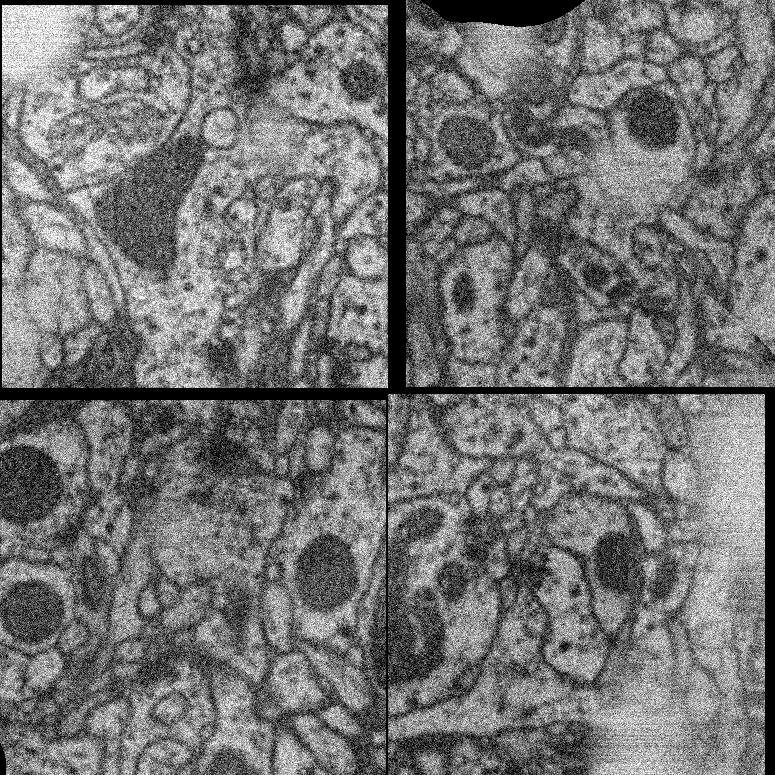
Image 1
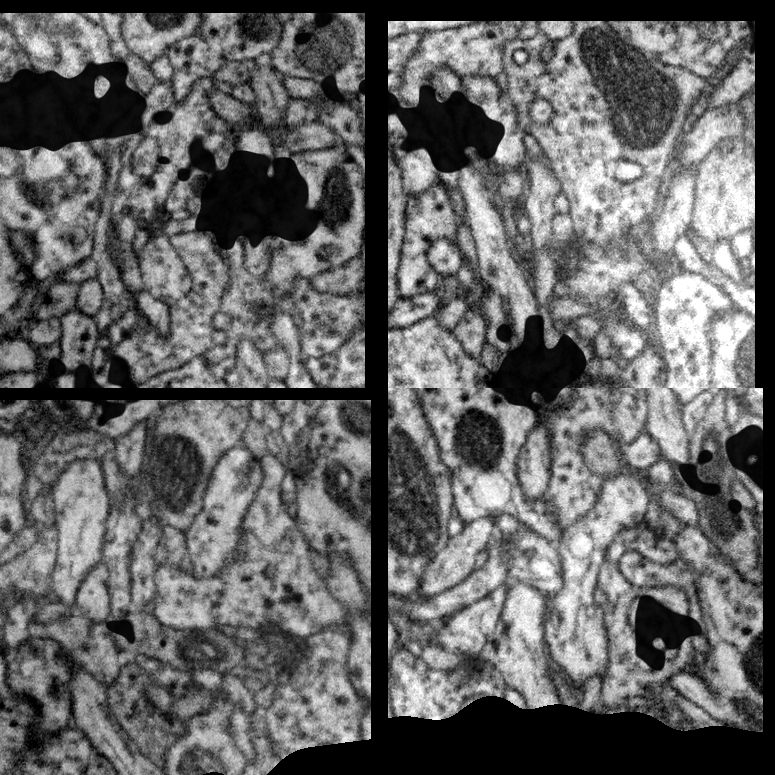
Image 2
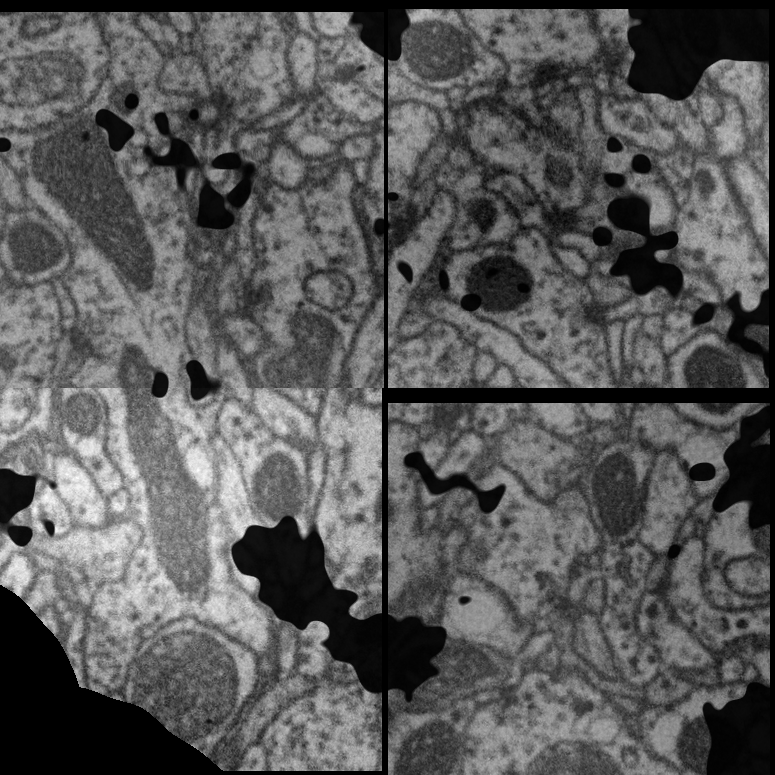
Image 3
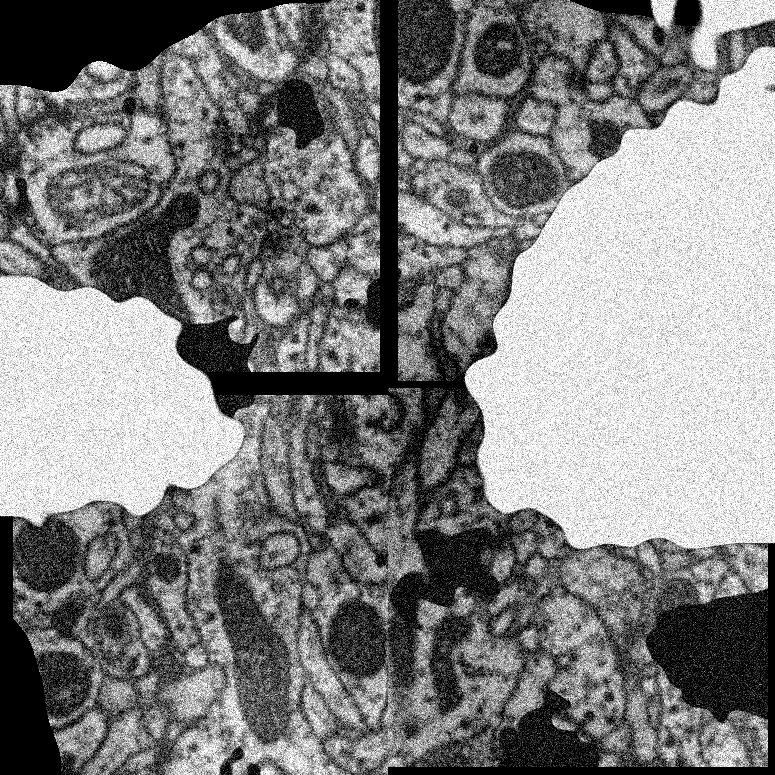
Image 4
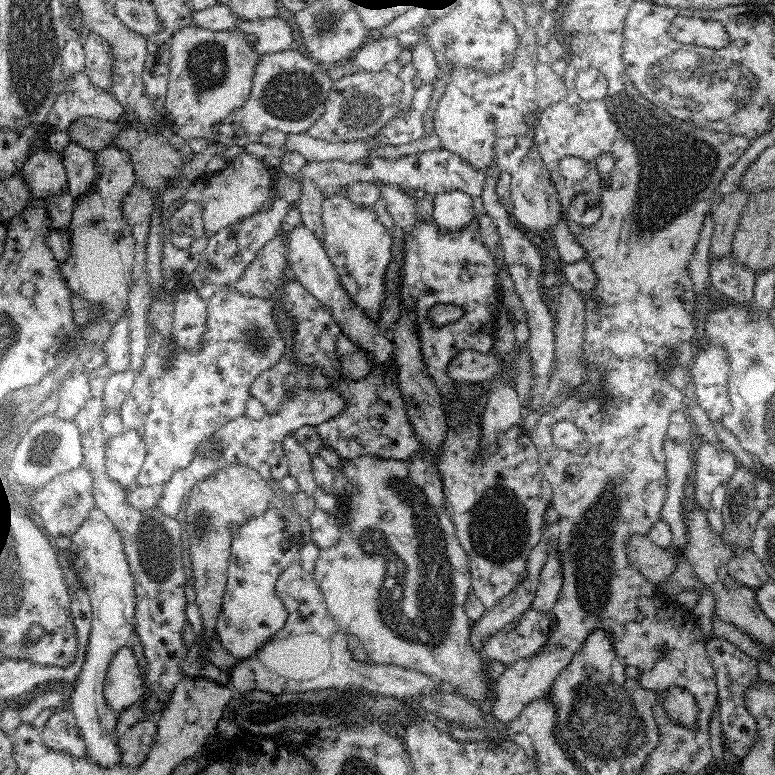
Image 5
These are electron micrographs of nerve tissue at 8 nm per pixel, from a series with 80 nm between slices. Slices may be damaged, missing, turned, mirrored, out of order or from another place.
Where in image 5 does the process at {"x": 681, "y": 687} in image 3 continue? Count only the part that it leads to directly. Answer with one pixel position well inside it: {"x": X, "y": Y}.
{"x": 137, "y": 744}

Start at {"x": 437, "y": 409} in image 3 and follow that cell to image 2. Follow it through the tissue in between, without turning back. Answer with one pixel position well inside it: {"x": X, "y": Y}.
{"x": 481, "y": 417}

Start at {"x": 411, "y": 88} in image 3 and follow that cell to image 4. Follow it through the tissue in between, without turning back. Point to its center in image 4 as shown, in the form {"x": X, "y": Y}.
{"x": 458, "y": 191}

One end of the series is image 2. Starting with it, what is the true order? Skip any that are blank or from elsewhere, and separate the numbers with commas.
2, 1, 5, 4, 3

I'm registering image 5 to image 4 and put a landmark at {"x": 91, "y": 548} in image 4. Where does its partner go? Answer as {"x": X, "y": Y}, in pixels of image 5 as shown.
{"x": 756, "y": 417}

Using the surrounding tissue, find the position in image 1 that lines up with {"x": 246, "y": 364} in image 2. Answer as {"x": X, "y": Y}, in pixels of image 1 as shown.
{"x": 534, "y": 462}

